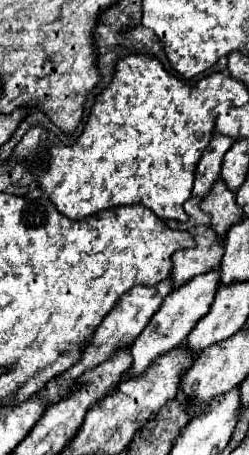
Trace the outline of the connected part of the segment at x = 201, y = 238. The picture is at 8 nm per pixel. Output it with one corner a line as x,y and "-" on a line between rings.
193,227
189,233
195,237
197,247
181,249
173,255
171,277
175,287
181,287
195,275
217,269
225,251
225,241
219,239
211,227

